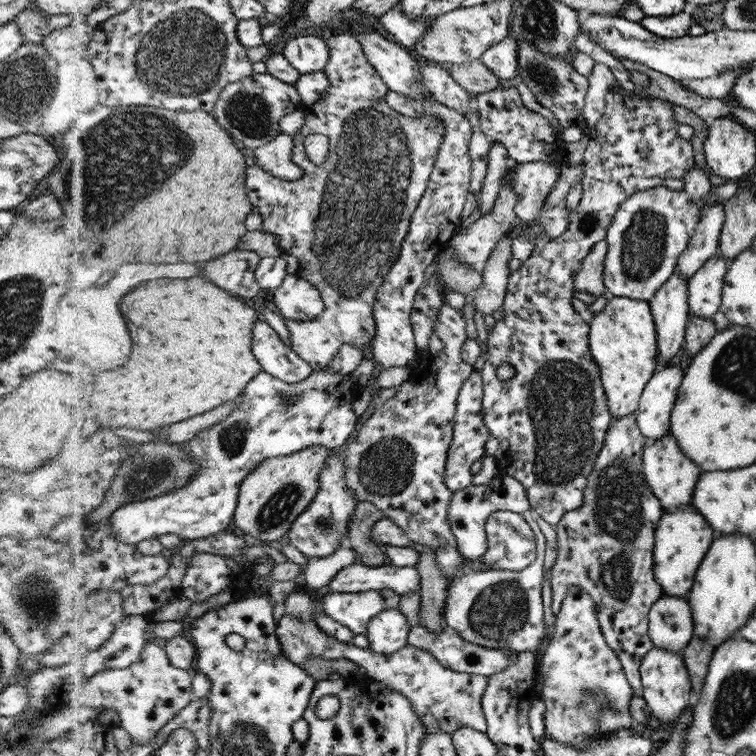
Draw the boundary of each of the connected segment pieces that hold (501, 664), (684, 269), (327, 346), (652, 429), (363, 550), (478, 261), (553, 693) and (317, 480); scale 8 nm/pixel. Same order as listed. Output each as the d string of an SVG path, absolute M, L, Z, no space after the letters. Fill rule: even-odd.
M422 624L411 626L408 643L430 652L442 666L451 668L454 672L468 672L468 674L480 674L480 676L490 677L493 674L502 672L511 663L511 658L502 651L466 642L451 628L449 630L444 629L439 633L431 633Z
M718 201L704 203L703 220L693 234L690 246L679 259L676 271L688 282L717 254L720 234L723 233L723 223L726 220L726 206Z
M348 34L333 35L328 38L327 45L330 51L330 58L323 70L329 80L329 87L326 94L320 99L319 103L311 105L306 109L305 124L295 135L296 148L293 159L302 167L306 169L306 176L297 181L286 180L280 178L267 170L264 170L262 166L252 164L248 170L248 188L252 197L252 202L256 209L263 216L264 230L271 234L276 234L279 237L282 249L287 255L298 258L301 262L301 269L298 274L301 277L310 280L320 290L321 298L325 304L325 309L320 318L310 321L298 321L292 319L284 319L285 324L291 334L292 345L294 351L298 353L303 360L308 361L315 371L325 371L330 362L334 360L334 356L339 354L339 347L343 344L355 344L360 347L361 350L366 344L370 344L375 340L376 336L376 319L375 319L375 299L376 294L379 293L380 286L387 279L387 274L391 272L392 266L399 259L400 247L406 241L407 234L410 232L411 218L414 215L415 210L420 206L420 201L423 198L423 194L427 190L427 185L430 182L430 176L432 169L434 168L435 158L439 154L439 146L442 145L444 134L446 132L446 126L443 125L443 119L439 118L439 115L421 114L416 118L410 118L400 114L390 106L387 102L387 94L392 90L383 81L383 77L379 74L379 71L372 66L371 61L367 58L367 55L363 53L363 45L356 37ZM326 135L329 139L329 153L328 158L324 164L316 164L309 155L307 150L306 140L307 138Z
M670 364L660 369L643 390L635 417L639 429L647 438L647 444L658 441L671 430L674 400L679 396L678 388L685 373L680 368L677 364Z
M359 502L355 508L355 516L351 519L351 524L347 530L347 543L349 547L355 550L357 554L356 562L366 566L382 566L386 564L385 546L378 544L373 538L370 538L371 530L374 524L384 518L383 512L374 504L368 502Z
M509 158L509 162L507 174L502 179L502 187L491 208L492 214L488 211L486 216L475 220L474 224L468 230L456 234L456 238L452 238L452 242L449 243L450 248L454 251L454 260L470 265L472 268L483 267L488 259L490 259L490 255L492 255L492 251L494 251L496 245L500 243L502 236L510 231L510 225L516 221L516 206L519 202L519 195L515 193L514 183L509 182L509 178L514 177L515 166L518 165L518 162L512 158Z
M575 584L567 588L560 612L556 615L554 637L542 658L542 674L544 675L544 688L538 698L546 704L543 732L548 734L550 740L585 751L590 746L592 736L606 736L616 730L632 728L634 721L629 708L631 699L634 697L633 688L626 678L620 659L606 644L597 619L597 607L593 598Z
M314 446L287 457L276 457L263 462L246 481L243 482L240 504L236 511L233 528L241 529L264 542L282 540L301 514L314 504L321 489L321 474L330 448Z

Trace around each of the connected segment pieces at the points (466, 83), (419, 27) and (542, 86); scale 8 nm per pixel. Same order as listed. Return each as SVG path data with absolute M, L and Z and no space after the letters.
M479 60L449 70L451 77L469 94L482 94L499 86L499 78Z
M395 8L384 13L379 19L382 28L392 34L396 43L405 48L413 46L422 33L432 26L431 19L409 17Z
M522 39L518 42L518 73L522 84L528 86L528 90L533 92L534 98L548 110L552 110L554 118L558 124L564 128L572 128L577 126L580 129L586 127L583 108L585 105L585 96L589 89L589 80L580 75L572 66L570 60L551 57L539 50L529 40Z

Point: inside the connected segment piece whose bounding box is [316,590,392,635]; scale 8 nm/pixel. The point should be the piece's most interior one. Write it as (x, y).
(355, 610)

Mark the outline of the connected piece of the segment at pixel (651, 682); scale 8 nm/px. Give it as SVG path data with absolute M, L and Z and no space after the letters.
M661 648L651 649L642 662L642 698L657 724L668 724L680 718L690 705L690 679L682 652L674 652Z

